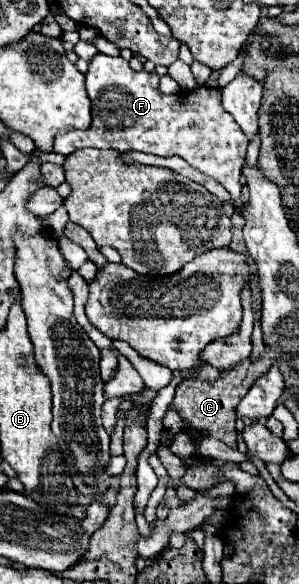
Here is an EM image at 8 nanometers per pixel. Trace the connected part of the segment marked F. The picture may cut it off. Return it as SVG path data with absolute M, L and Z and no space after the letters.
M96 54L94 60L90 62L88 74L86 74L86 92L90 94L92 100L92 124L88 130L68 130L60 132L54 138L52 152L60 154L72 154L78 148L92 146L92 148L114 148L120 152L148 152L156 156L180 156L184 158L190 166L200 170L202 174L214 178L220 182L232 196L234 200L240 200L240 176L242 176L242 166L246 158L246 146L248 138L242 132L242 128L236 124L236 120L222 108L220 104L220 90L202 86L196 94L190 92L178 92L172 96L164 96L158 92L158 74L156 72L134 72L130 64L124 58L112 58L106 54Z

